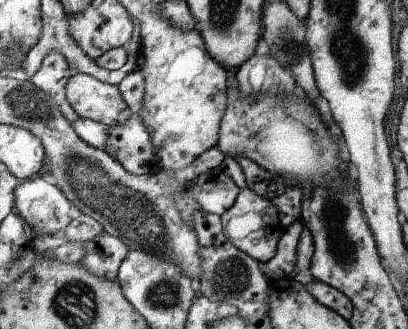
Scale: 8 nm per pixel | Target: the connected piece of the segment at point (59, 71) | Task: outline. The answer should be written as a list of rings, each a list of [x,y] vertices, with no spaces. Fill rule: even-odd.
[[[50,51],[44,55],[40,68],[32,77],[32,82],[57,102],[58,111],[70,123],[80,117],[68,102],[65,93],[68,79],[75,73],[60,51]]]

